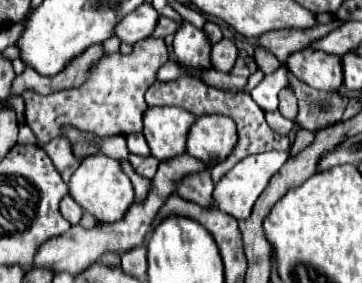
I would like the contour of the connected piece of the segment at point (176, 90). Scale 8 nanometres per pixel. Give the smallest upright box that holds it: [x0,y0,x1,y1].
[146,76,290,182]

